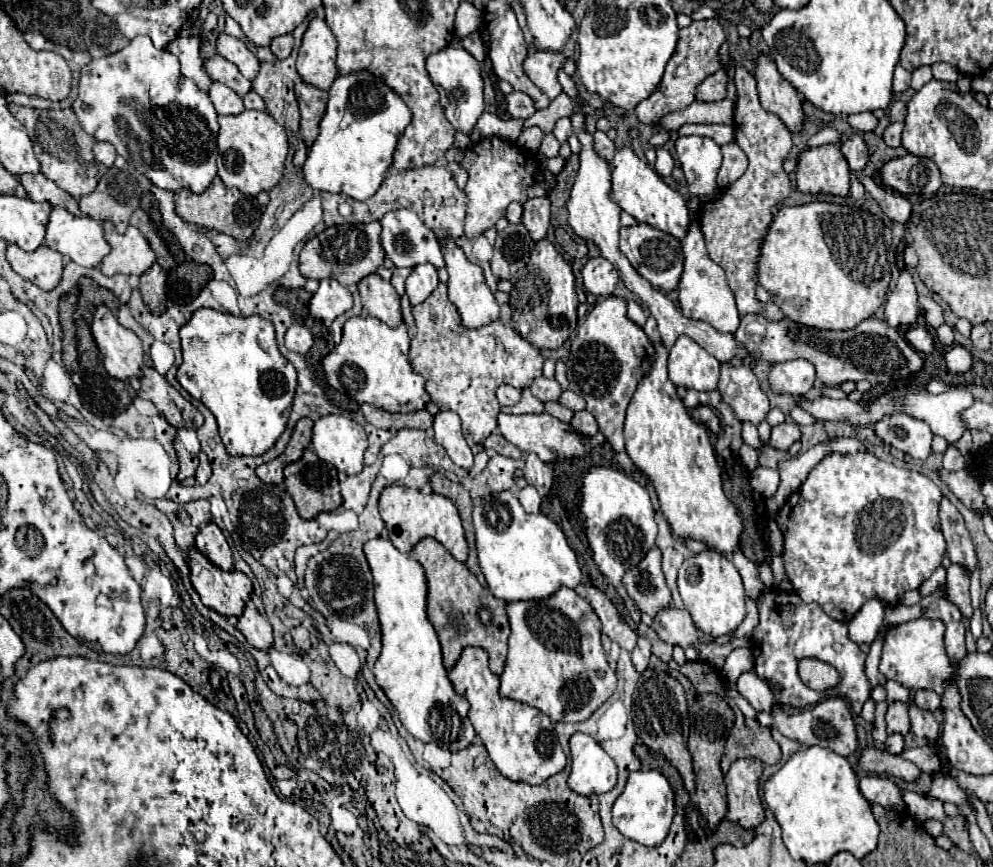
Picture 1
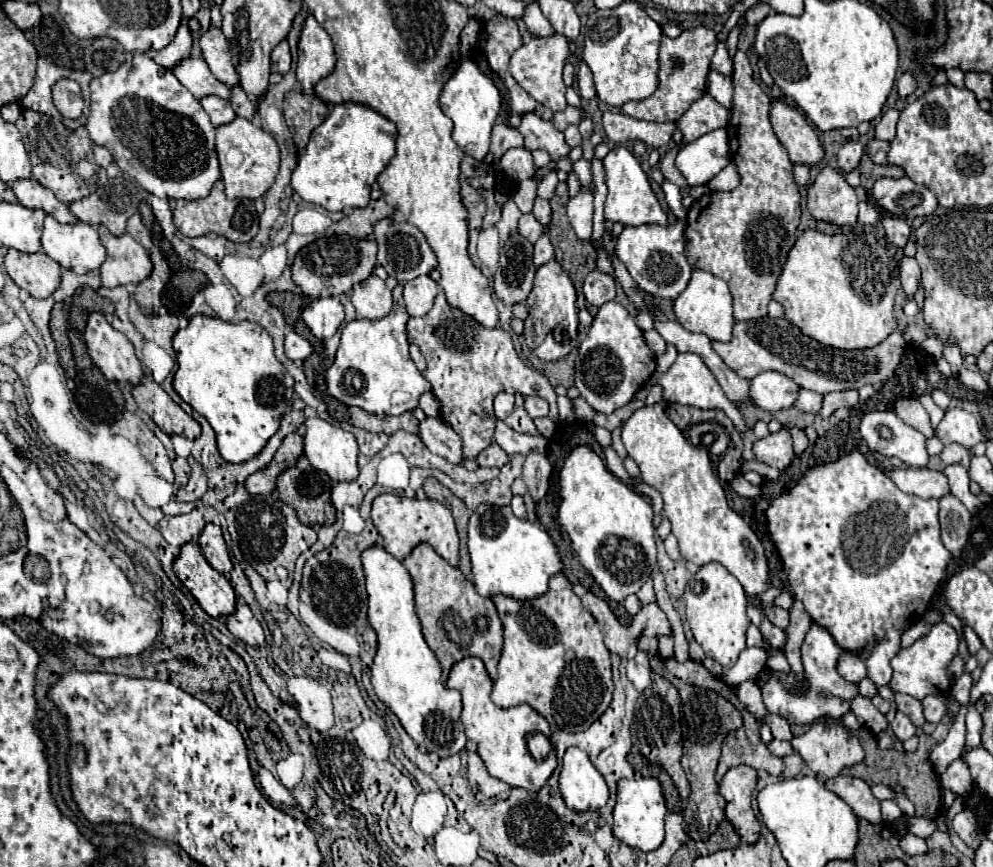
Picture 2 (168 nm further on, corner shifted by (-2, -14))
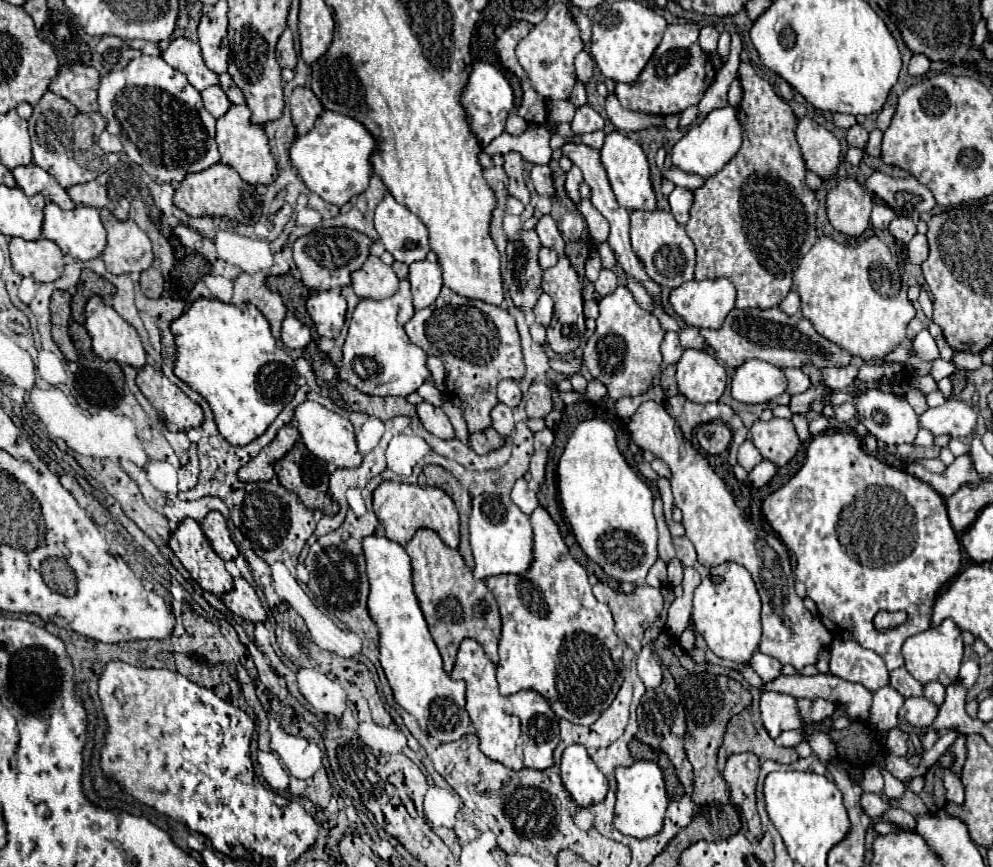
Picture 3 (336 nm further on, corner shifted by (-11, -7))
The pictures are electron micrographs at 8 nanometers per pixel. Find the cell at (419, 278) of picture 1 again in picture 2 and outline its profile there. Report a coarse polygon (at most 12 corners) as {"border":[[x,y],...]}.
{"border":[[429,275],[403,283],[403,301],[411,317],[433,307],[437,283]]}

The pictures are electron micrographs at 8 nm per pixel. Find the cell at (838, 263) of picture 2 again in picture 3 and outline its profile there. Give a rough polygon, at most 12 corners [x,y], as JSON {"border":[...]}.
{"border":[[820,236],[794,274],[816,332],[882,358],[914,318],[878,236]]}

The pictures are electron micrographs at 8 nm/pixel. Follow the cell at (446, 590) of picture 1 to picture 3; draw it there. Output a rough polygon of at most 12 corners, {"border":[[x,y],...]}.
{"border":[[428,528],[404,548],[452,672],[464,638],[498,664],[502,618],[486,584]]}

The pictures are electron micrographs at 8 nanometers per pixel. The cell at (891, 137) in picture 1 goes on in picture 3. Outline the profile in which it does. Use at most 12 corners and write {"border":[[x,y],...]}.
{"border":[[870,132],[866,152],[870,156],[882,154],[882,132]]}

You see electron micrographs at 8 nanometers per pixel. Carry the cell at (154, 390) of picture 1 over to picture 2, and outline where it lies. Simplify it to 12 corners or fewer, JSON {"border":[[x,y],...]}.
{"border":[[153,379],[131,393],[163,433],[197,439],[199,423]]}

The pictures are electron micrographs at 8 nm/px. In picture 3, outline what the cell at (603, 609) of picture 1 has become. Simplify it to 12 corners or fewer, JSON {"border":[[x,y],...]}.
{"border":[[598,582],[594,596],[610,606],[618,638],[638,652],[658,619],[660,589],[614,592]]}

